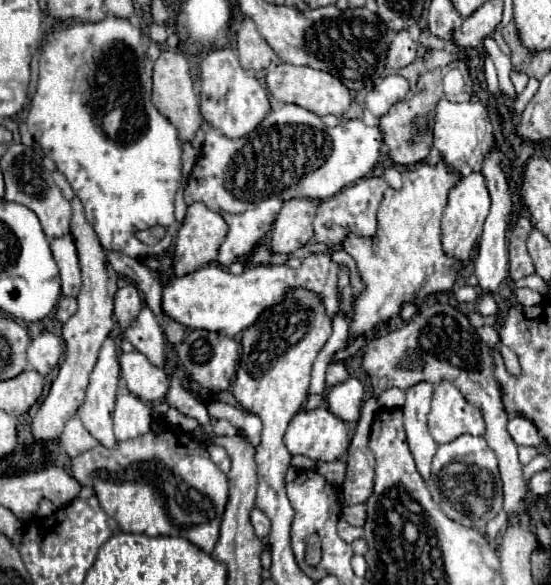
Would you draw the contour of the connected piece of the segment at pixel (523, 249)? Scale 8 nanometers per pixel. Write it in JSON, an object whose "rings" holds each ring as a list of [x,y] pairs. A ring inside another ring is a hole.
{"rings":[[[518,216],[513,228],[509,232],[508,253],[509,253],[509,275],[513,281],[533,275],[535,267],[527,253],[526,241],[531,233],[531,223],[524,216]]]}

